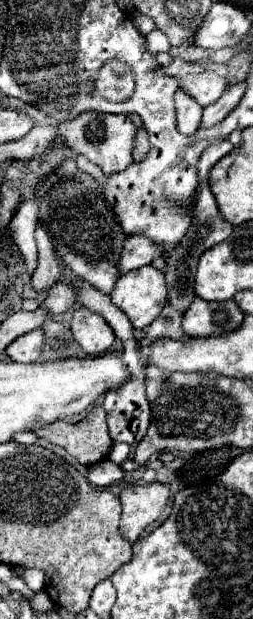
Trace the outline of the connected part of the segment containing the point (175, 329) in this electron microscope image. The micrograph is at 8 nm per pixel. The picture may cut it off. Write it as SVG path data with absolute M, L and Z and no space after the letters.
M223 140L219 144L213 144L209 146L201 160L199 160L199 168L197 168L197 180L199 180L199 200L197 200L197 206L195 206L195 212L193 212L193 222L187 230L187 234L181 238L181 242L175 246L173 252L167 252L165 258L167 258L167 268L165 268L165 278L167 278L167 288L169 288L169 294L167 294L167 302L165 302L165 308L161 312L161 316L147 328L147 334L143 336L141 340L141 346L143 346L143 352L149 352L149 344L153 344L153 340L161 340L161 338L171 338L171 340L189 340L189 336L183 332L181 328L181 320L183 320L183 314L185 314L185 308L189 308L189 304L193 302L193 298L197 296L195 294L195 288L193 288L193 280L195 280L195 270L197 270L197 260L201 258L201 254L209 248L213 248L215 244L223 242L231 230L233 230L233 224L229 224L227 220L221 218L219 214L219 208L217 208L217 200L209 188L209 170L223 158L227 156L229 152L233 150L233 144L229 140Z

